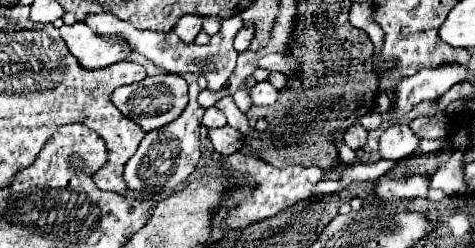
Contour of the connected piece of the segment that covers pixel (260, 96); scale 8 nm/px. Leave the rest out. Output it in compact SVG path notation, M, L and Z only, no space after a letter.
M259 82L257 86L251 88L251 102L253 106L269 106L269 104L275 104L279 96L279 90L269 84L269 82Z

